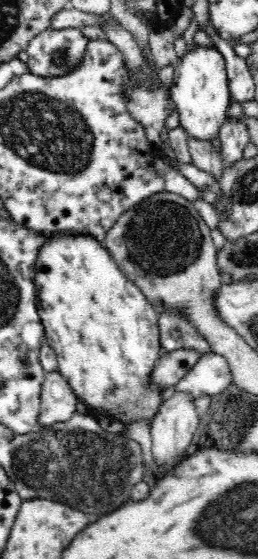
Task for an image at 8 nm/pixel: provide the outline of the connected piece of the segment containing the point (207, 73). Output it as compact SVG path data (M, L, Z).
M198 45L190 52L185 52L184 56L173 64L173 70L170 93L180 111L179 125L184 128L186 134L212 140L218 134L232 103L224 55L216 47Z

